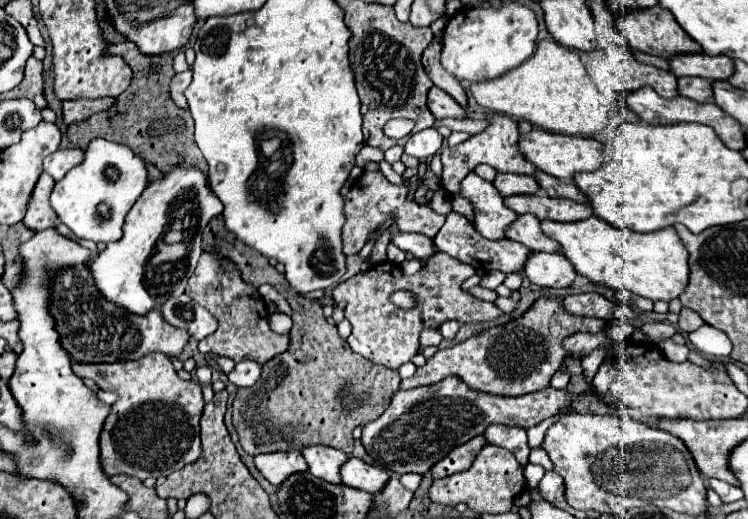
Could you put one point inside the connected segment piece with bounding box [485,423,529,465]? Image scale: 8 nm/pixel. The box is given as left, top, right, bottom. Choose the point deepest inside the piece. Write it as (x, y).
(513, 439)

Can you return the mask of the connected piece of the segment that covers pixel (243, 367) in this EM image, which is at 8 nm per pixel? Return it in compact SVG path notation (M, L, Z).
M243 359L239 363L235 363L233 371L227 375L227 379L237 385L237 387L251 387L255 385L255 381L259 379L261 375L261 369L263 365L259 361L253 361L253 359Z

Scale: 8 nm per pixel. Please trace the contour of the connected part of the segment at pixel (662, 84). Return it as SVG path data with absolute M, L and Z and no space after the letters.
M609 47L609 49L595 49L595 51L587 51L587 53L581 53L581 61L591 77L591 81L597 85L599 91L605 91L605 89L613 89L617 93L629 93L629 91L635 91L639 87L653 87L659 95L663 97L675 97L677 95L677 77L665 69L659 69L659 67L653 67L653 65L645 65L645 63L639 63L633 53L629 49L621 49L621 47Z

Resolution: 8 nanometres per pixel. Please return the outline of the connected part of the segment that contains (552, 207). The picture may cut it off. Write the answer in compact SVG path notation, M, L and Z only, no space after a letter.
M509 195L505 197L505 205L519 215L533 213L537 219L553 219L553 221L579 221L593 215L591 205L577 203L573 199L555 199L549 195Z

